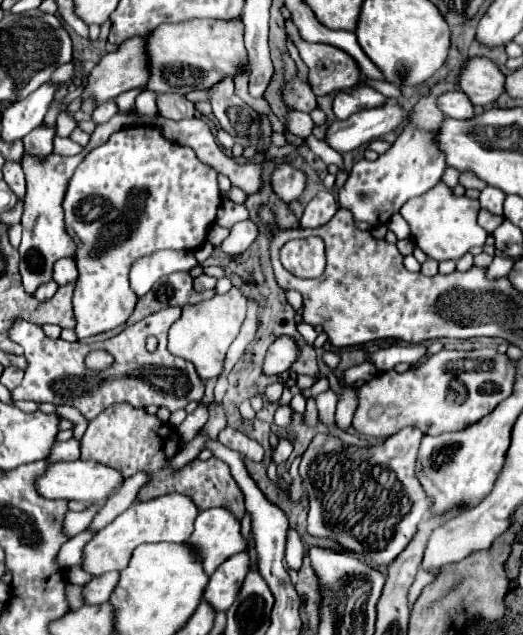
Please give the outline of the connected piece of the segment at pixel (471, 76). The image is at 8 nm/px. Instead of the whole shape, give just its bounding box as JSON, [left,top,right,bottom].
[460,56,506,106]

